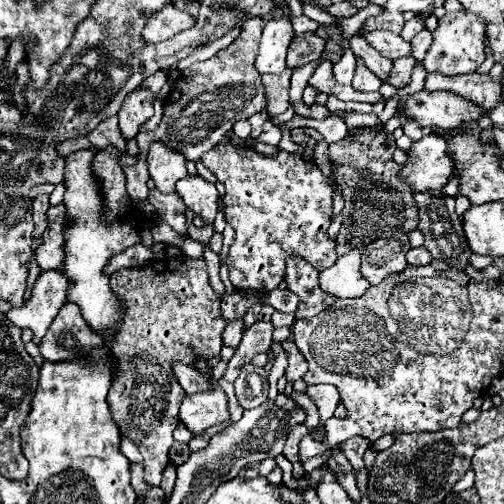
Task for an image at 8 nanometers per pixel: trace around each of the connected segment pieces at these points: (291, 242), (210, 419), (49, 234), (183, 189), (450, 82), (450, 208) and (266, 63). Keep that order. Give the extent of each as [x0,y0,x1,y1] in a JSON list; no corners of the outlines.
[[201,144,337,294],[179,358,229,434],[37,202,67,272],[177,176,217,226],[425,72,501,110],[413,192,471,268],[255,14,295,72]]

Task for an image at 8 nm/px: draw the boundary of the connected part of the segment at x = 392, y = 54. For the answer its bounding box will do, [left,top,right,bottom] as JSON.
[363,30,411,60]

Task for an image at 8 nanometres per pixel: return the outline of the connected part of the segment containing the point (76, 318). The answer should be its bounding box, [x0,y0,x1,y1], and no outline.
[39,302,103,362]

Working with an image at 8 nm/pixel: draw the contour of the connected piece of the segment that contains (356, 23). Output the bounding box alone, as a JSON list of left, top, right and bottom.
[341,6,383,38]

